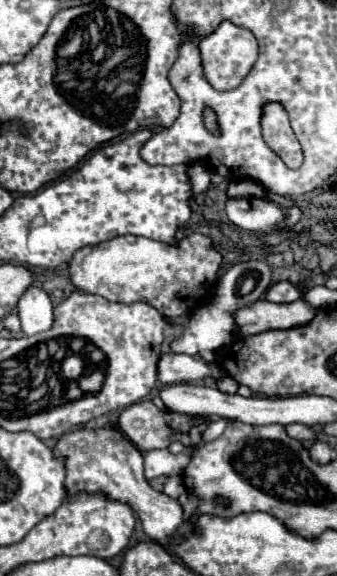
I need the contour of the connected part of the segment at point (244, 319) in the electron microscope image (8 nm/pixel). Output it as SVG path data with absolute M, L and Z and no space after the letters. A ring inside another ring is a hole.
M257 300L235 312L235 326L241 336L251 336L267 330L285 330L307 324L315 314L315 308L303 300L289 304L275 304L269 300Z

